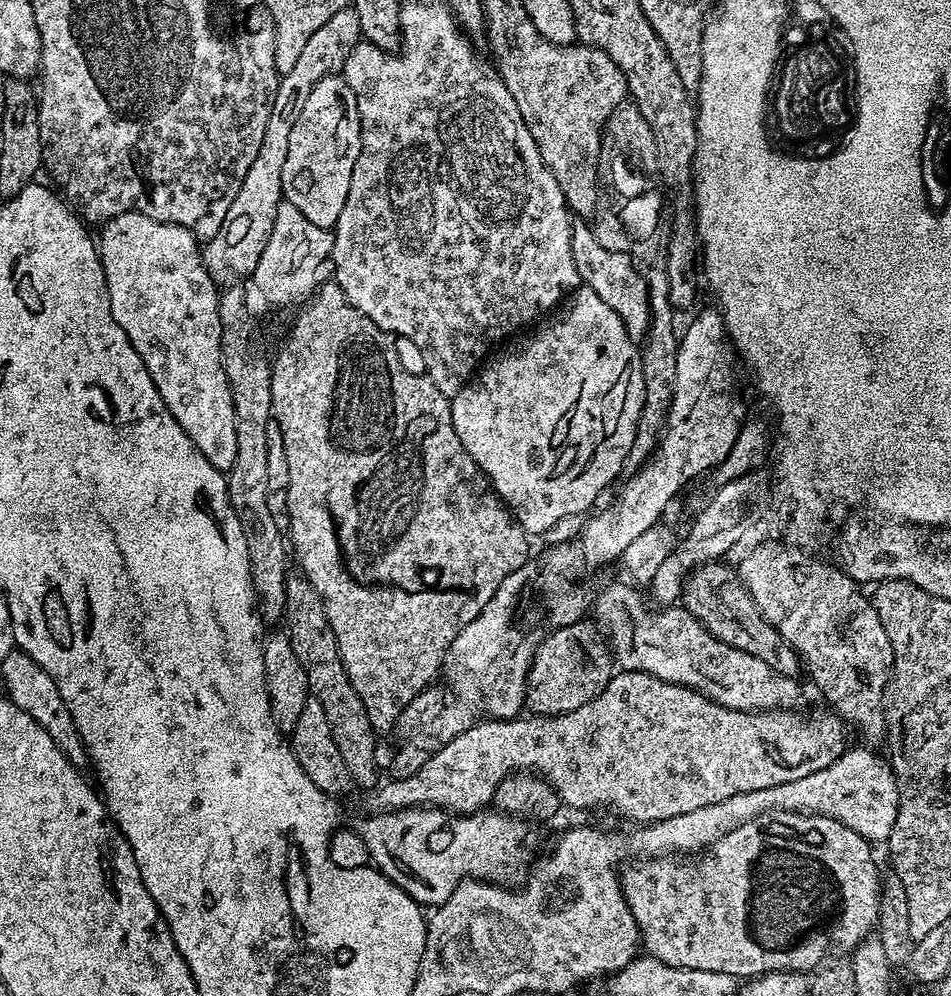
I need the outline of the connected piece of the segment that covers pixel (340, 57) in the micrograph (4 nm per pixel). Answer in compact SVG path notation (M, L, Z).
M350 6L343 8L307 40L298 63L281 77L262 146L258 146L258 158L254 158L250 170L246 170L246 178L242 178L242 190L238 190L238 198L234 198L230 210L226 210L226 222L222 222L222 230L218 230L218 234L207 240L202 248L204 265L217 286L239 285L244 282L240 280L247 281L258 266L258 258L262 258L262 250L266 250L266 242L270 242L270 230L274 230L274 214L278 214L278 206L284 195L282 169L290 147L294 122L298 122L298 114L302 114L302 106L306 106L310 90L314 90L322 78L343 73L346 58L350 58L361 40L358 14Z

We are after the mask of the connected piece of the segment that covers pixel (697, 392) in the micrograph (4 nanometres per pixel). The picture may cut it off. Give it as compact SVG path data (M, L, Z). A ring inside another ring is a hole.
M715 307L702 309L692 325L685 332L683 329L676 353L678 378L660 445L636 475L623 481L616 501L606 505L597 516L589 515L588 525L580 532L580 552L592 568L616 562L634 538L660 522L672 499L691 480L710 473L730 454L746 423L744 400L732 373L734 349L724 328L724 317Z

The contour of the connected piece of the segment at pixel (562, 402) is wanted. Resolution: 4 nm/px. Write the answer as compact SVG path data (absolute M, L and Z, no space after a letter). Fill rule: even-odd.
M583 286L577 288L552 318L549 324L541 323L536 326L541 328L528 330L533 332L525 331L509 339L499 349L500 353L497 351L483 361L482 367L464 385L464 389L450 400L454 430L462 446L488 477L489 484L516 517L517 524L528 534L548 532L555 524L579 512L587 513L587 508L608 484L620 476L625 456L634 442L634 430L645 396L639 349L626 334L622 318L618 318L618 314L614 314L614 310L610 310L594 290ZM610 384L612 392L604 396L604 404L599 403L602 392L606 392ZM596 408L600 410L604 440L600 440L600 448L588 456L590 462L584 462L578 458L578 432L584 422L594 416Z

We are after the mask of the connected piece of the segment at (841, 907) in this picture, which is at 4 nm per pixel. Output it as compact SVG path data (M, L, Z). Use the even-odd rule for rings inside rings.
M780 812L778 818L780 820L772 820L776 818L757 818L746 822L742 826L738 826L734 830L730 830L730 834L726 834L718 843L713 844L710 848L705 848L700 860L697 864L687 864L687 859L684 858L640 858L635 862L629 863L627 867L620 872L620 889L624 892L624 901L630 910L630 914L634 914L634 922L640 931L640 943L643 951L655 959L660 959L670 966L675 968L689 968L690 970L710 970L718 974L730 974L737 978L753 978L757 976L765 976L768 972L799 972L803 974L811 973L813 970L820 967L833 955L835 948L841 948L841 953L851 953L852 949L857 948L864 940L865 936L869 935L877 927L876 919L878 918L878 906L880 905L880 881L882 879L881 869L876 869L876 860L872 857L873 845L869 841L864 840L858 833L850 830L846 826L842 826L837 820L831 820L829 816L818 816L815 814L801 814L798 812Z

